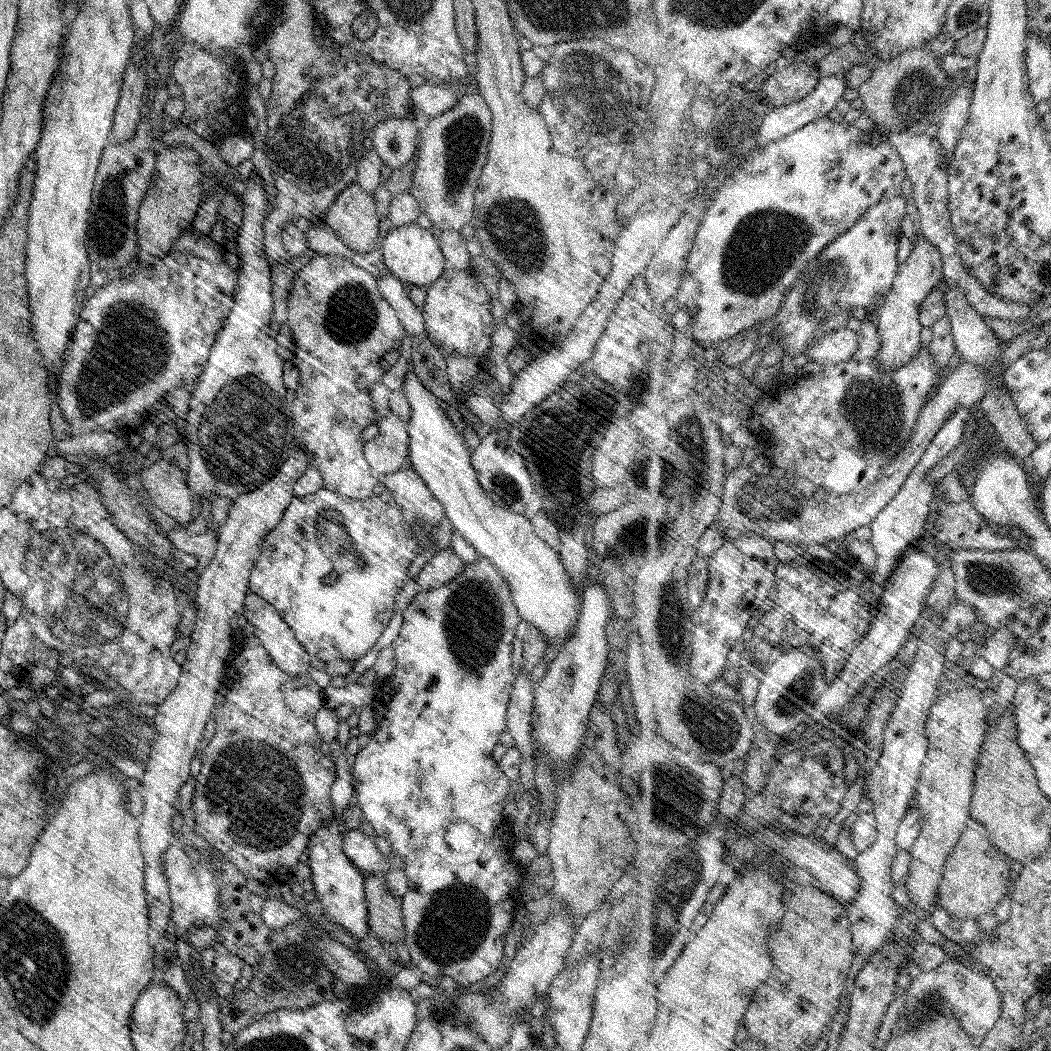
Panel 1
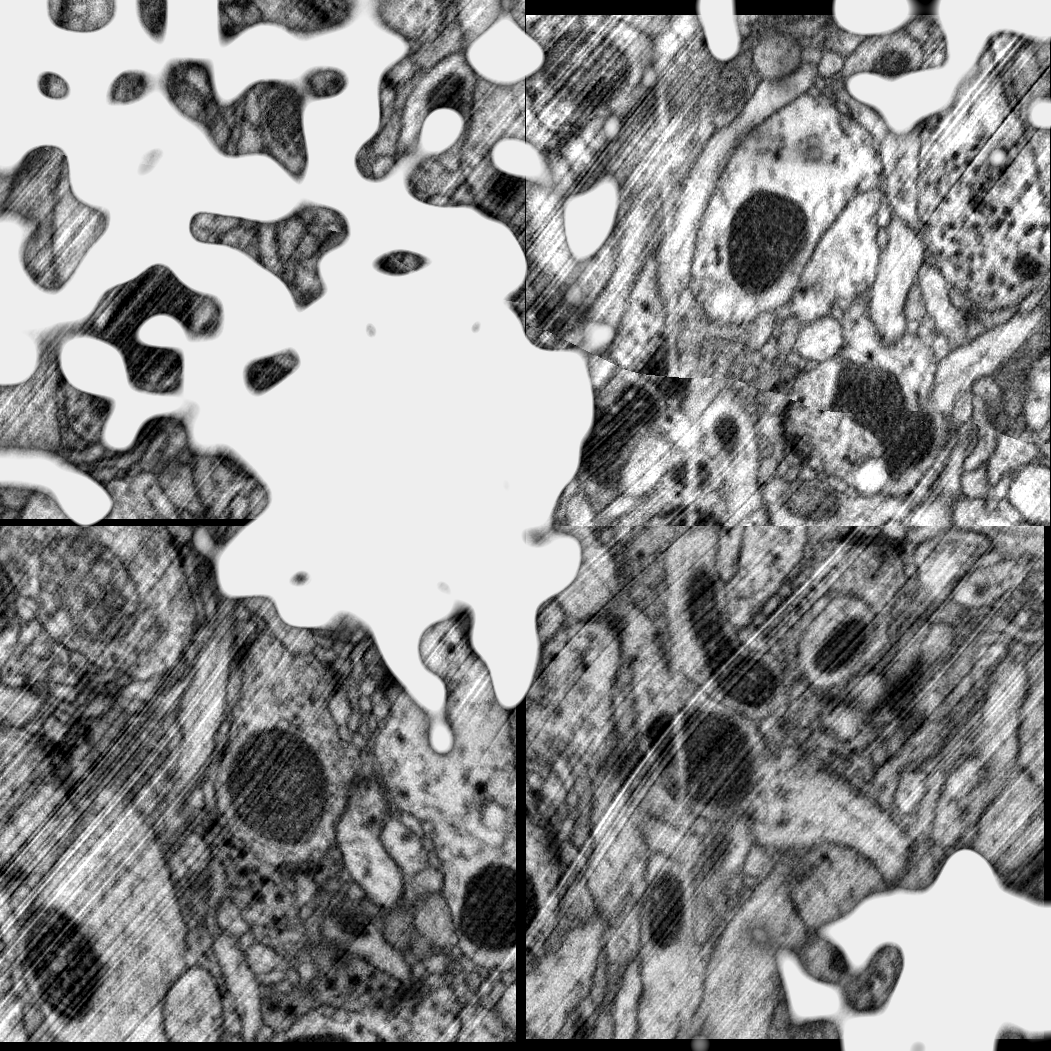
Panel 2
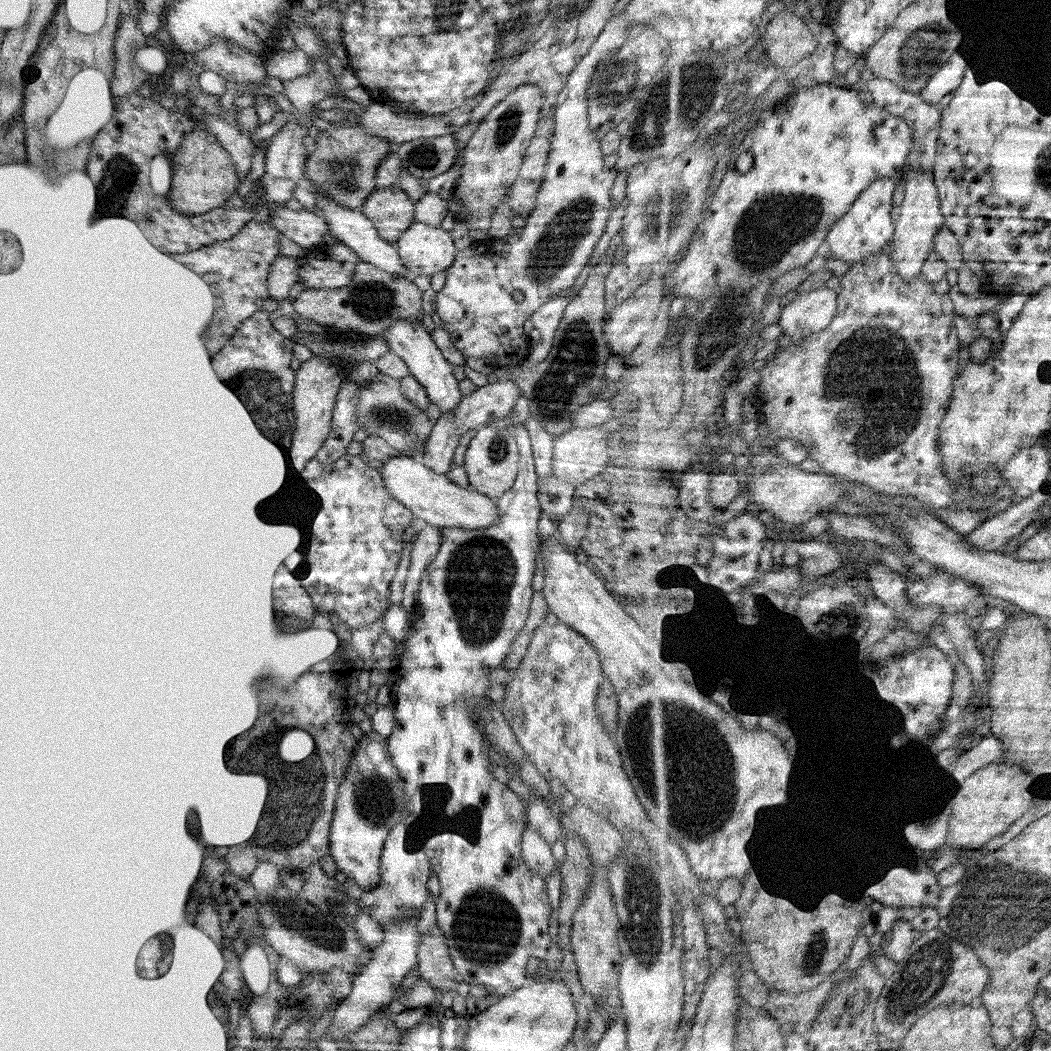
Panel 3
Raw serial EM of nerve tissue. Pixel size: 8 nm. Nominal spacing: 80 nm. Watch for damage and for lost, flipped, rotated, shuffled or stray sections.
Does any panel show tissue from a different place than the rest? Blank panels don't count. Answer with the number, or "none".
none

